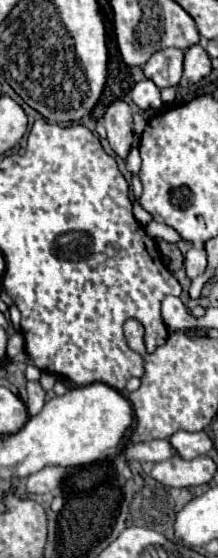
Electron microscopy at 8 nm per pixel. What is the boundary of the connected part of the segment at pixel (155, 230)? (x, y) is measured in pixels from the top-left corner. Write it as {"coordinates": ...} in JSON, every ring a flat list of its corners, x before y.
{"coordinates":[[149,222,147,226,147,232,153,236,153,238,163,238,165,242,171,242,171,244,177,244,181,240,181,236,167,224,159,224,159,222]]}

